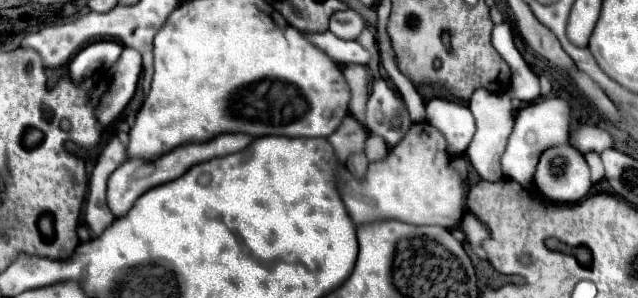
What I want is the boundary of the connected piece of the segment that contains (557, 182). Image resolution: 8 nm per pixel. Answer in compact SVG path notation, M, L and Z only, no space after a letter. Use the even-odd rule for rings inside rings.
M570 144L548 148L536 166L534 186L550 202L576 202L592 186L588 164Z

